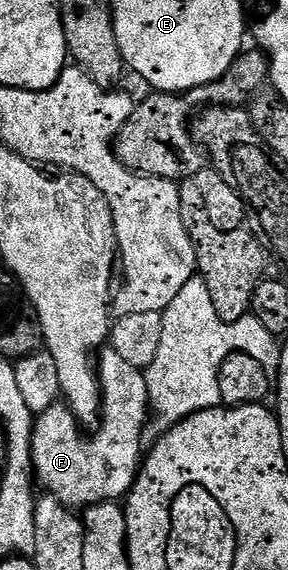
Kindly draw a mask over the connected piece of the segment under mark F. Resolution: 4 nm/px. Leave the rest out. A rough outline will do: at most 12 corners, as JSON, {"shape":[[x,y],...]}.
{"shape":[[99,351],[93,438],[39,414],[35,481],[69,508],[123,499],[150,419],[143,373]]}

